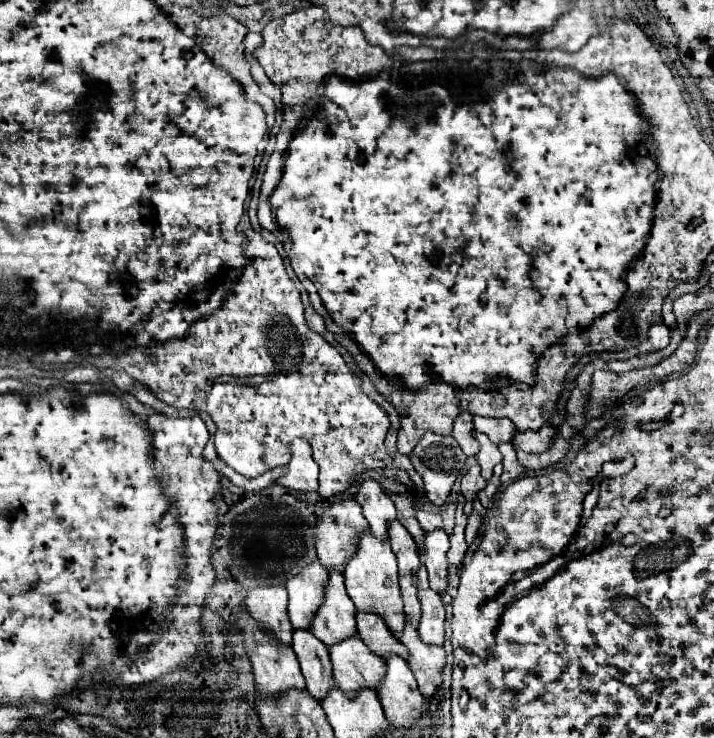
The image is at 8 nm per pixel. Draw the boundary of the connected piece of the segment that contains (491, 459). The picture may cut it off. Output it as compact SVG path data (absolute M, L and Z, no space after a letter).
M475 432L475 438L477 438L477 442L481 444L481 450L479 450L479 454L477 454L477 462L479 462L479 466L481 466L483 478L489 480L491 474L493 474L493 466L495 466L495 464L501 464L501 462L503 462L503 456L501 456L499 448L497 448L485 434Z

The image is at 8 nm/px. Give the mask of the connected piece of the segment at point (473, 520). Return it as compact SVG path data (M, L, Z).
M473 512L469 516L469 522L467 522L467 544L473 544L479 530L481 530L481 516L477 512Z

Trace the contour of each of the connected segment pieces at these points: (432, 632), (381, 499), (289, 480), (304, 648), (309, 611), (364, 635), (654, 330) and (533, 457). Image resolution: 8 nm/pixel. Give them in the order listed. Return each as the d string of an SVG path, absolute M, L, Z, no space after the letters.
M425 566L419 568L419 600L423 616L419 622L419 636L425 644L443 646L445 642L445 606L441 596L429 588Z
M365 480L361 482L355 500L361 504L371 532L375 536L381 536L381 540L387 540L389 520L395 520L395 504L391 502L391 498L381 490L375 480Z
M297 438L291 444L291 452L293 452L293 458L287 464L287 474L283 478L279 478L277 484L287 486L297 492L317 490L319 488L319 482L317 482L319 470L317 470L315 460L311 458L311 446L305 444L303 438Z
M295 630L293 652L299 658L301 672L307 680L307 692L315 700L323 700L333 684L333 668L329 660L329 648L317 640L309 630Z
M313 562L287 582L287 612L293 628L309 628L313 612L317 612L317 604L321 604L321 584L325 584L325 572L327 570L319 562Z
M357 614L357 630L361 640L377 652L377 656L401 656L403 660L409 660L409 650L391 634L391 630L385 626L383 618L377 614Z
M653 324L651 330L649 330L649 340L639 346L639 354L649 354L649 352L663 350L669 344L669 336L671 336L671 332L665 324Z
M517 450L517 458L519 458L519 464L529 468L529 470L543 470L543 468L547 468L551 464L541 454L527 454L527 452L521 452L521 450Z

